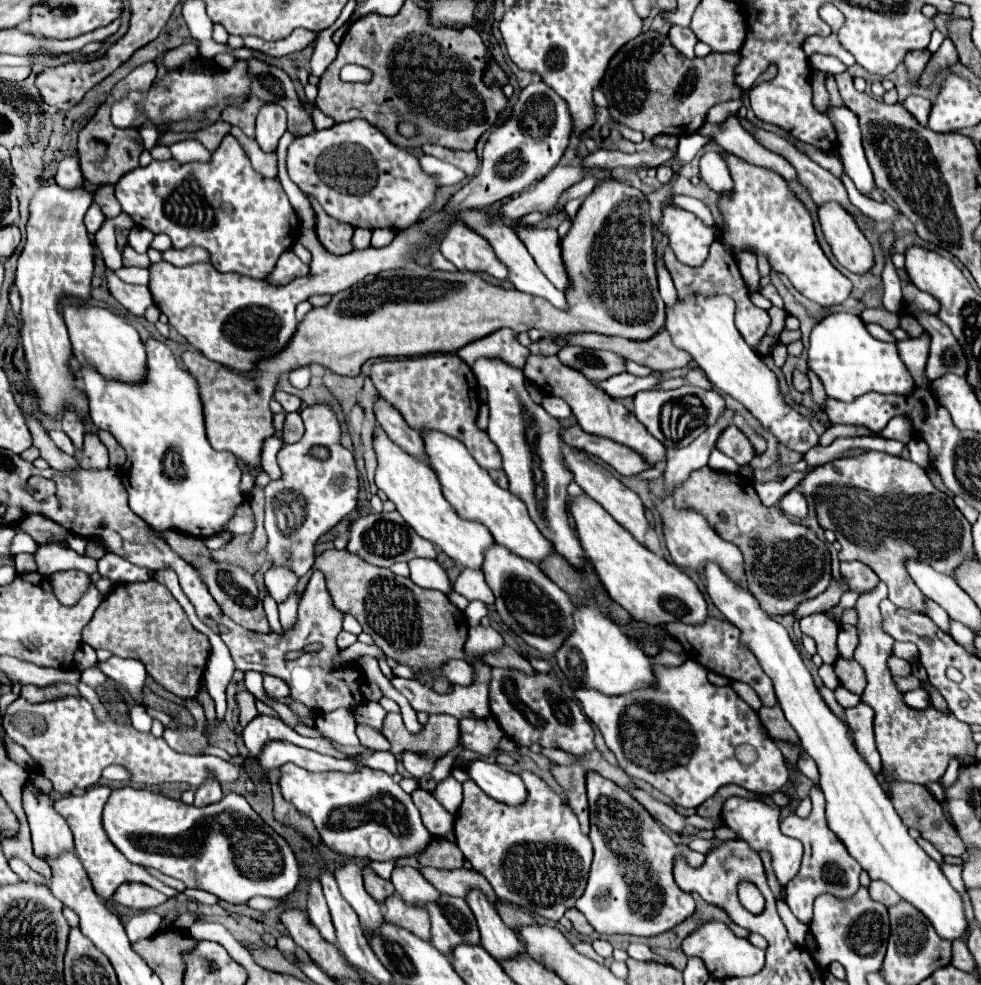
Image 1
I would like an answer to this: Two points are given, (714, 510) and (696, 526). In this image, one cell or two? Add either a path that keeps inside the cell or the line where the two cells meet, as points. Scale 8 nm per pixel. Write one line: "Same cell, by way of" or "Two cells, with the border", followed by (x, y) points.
Two cells, with the border (677, 507), (678, 509), (691, 509), (704, 516), (705, 520), (711, 525), (711, 528), (714, 528), (715, 532), (723, 540)

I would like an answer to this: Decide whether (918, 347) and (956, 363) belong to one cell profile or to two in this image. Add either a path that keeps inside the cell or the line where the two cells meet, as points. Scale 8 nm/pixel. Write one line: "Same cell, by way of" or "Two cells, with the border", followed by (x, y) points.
Two cells, with the border (925, 332), (928, 332), (931, 337), (930, 352), (928, 353), (928, 362), (925, 371), (927, 373), (928, 379), (932, 381)

